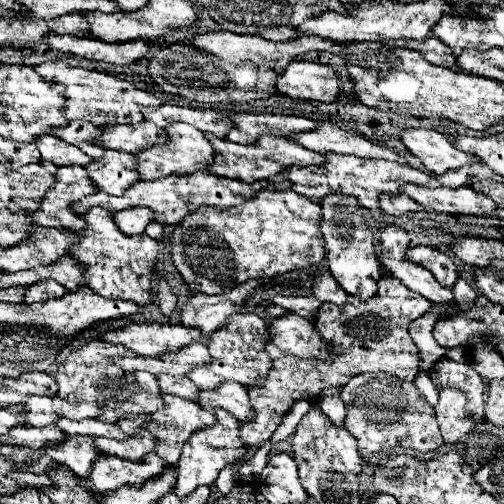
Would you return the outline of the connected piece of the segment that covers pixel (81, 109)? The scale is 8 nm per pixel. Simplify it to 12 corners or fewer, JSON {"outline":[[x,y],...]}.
{"outline":[[34,68],[66,88],[64,116],[96,126],[136,124],[164,102],[118,76]]}

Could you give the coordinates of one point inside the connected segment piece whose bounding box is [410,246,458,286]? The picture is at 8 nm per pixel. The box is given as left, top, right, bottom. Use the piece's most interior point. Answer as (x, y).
(442, 266)

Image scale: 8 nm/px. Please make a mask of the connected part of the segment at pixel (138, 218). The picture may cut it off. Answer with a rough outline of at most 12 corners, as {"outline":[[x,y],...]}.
{"outline":[[128,208],[114,214],[122,234],[142,234],[154,212]]}

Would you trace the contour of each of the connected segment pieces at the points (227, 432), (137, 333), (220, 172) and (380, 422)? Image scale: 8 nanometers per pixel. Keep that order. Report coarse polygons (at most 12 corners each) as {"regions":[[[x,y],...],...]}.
{"regions":[[[216,412],[198,430],[176,464],[176,494],[210,486],[220,470],[242,462],[250,446],[238,418]],[[130,324],[104,336],[158,358],[210,336],[190,326]],[[206,134],[210,172],[242,182],[268,180],[290,166],[326,158],[278,136],[234,144]],[[358,374],[344,428],[364,458],[442,446],[414,382]]]}

